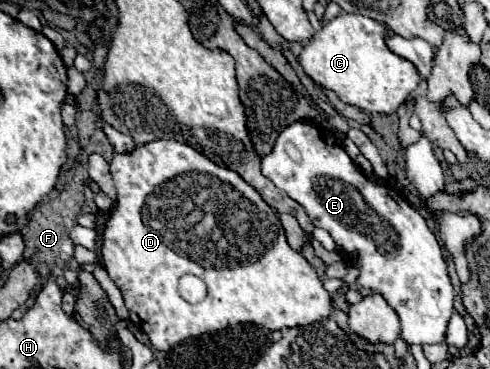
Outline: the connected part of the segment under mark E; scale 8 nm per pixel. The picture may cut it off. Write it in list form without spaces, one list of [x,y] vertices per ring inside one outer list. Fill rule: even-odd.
[[[295,121],[295,125],[289,125],[279,133],[271,155],[261,159],[261,171],[275,183],[275,187],[285,191],[305,209],[315,227],[325,229],[333,237],[337,251],[349,265],[359,267],[357,283],[363,289],[371,289],[371,293],[379,293],[387,305],[395,309],[401,321],[401,337],[407,345],[443,341],[449,317],[453,313],[453,285],[447,275],[447,263],[443,259],[441,245],[437,243],[427,221],[405,199],[401,199],[391,187],[369,179],[353,163],[335,137],[305,121]]]

